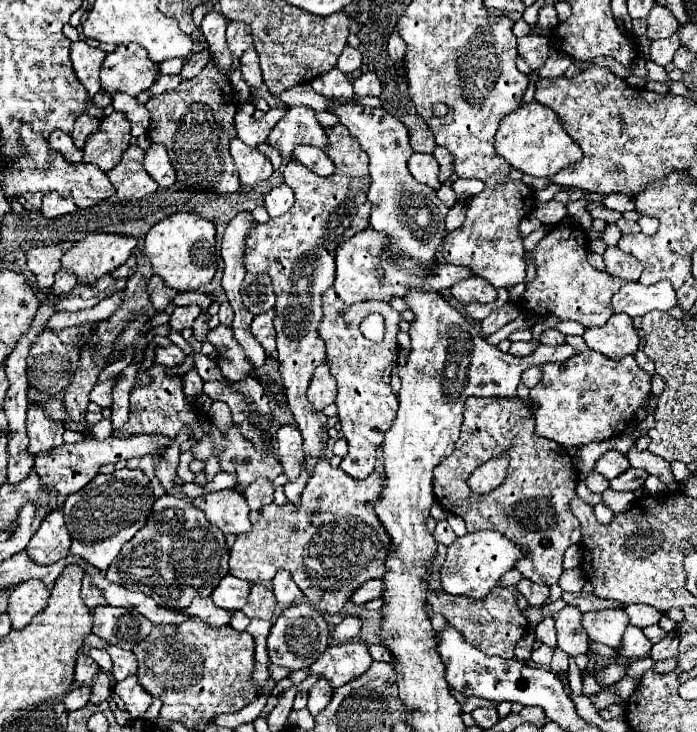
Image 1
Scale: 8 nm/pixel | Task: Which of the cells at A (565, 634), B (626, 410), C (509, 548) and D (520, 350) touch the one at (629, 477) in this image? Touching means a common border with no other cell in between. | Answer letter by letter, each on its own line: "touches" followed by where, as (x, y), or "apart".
A: apart
B: apart
C: apart
D: apart

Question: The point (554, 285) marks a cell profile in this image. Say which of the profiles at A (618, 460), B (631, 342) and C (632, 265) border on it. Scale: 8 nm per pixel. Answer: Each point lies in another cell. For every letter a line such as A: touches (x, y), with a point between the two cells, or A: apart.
A: apart
B: touches (600, 325)
C: touches (614, 275)

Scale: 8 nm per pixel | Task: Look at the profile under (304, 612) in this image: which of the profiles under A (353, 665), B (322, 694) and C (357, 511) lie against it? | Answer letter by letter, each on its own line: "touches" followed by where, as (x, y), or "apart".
A: touches (319, 655)
B: apart
C: touches (315, 607)

